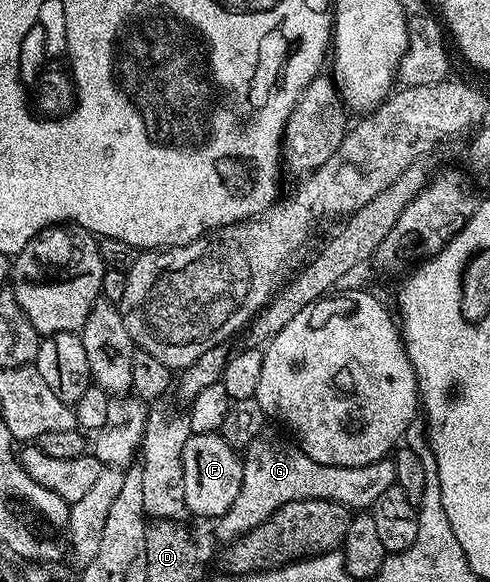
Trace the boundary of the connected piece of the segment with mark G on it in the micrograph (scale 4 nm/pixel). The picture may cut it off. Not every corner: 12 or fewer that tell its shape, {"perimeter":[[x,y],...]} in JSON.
{"perimeter":[[254,439],[222,541],[289,501],[369,509],[396,486],[390,458],[321,465],[294,442]]}

